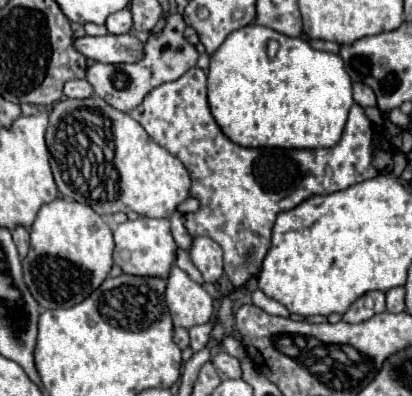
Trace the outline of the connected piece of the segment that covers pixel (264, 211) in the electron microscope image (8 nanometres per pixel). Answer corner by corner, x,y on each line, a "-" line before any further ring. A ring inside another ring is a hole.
199,68
187,70
179,80
161,84
153,88
141,106
137,106
131,116
147,130
147,134
163,146
167,152
177,156
189,176
191,176
191,196
197,196
201,206
195,214
187,214
187,230
191,236
207,236
213,238
223,248
223,260
225,260
225,274
233,282
237,290
245,288
251,278
259,276
261,264
265,254
271,246
271,230
275,224
275,216
283,210
291,210
299,206
305,198
313,194
325,194
325,192
337,192
345,190
357,182
375,178
377,170
373,166
373,154
377,148
381,150
393,150
387,138
379,140
379,146
375,146
375,130
371,120
365,116
363,108
355,104
349,112
347,126
343,130
343,138
333,148
319,148
319,150
283,150
283,148
243,148
235,142
231,142
217,122
213,120
207,104
207,74
-
327,174
331,178
329,190
305,190
303,184
309,176
323,176

